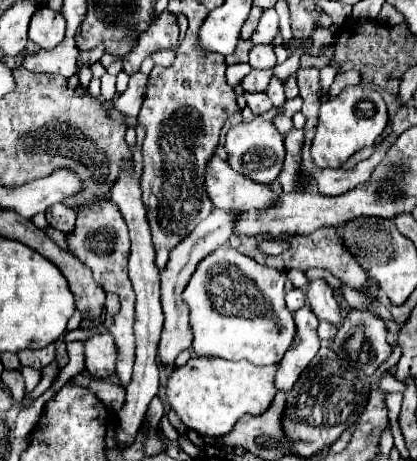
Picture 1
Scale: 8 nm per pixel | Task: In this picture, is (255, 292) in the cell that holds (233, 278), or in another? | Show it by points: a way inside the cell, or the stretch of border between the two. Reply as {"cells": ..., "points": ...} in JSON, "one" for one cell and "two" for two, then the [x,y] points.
{"cells":"one","points":[[245,280]]}

